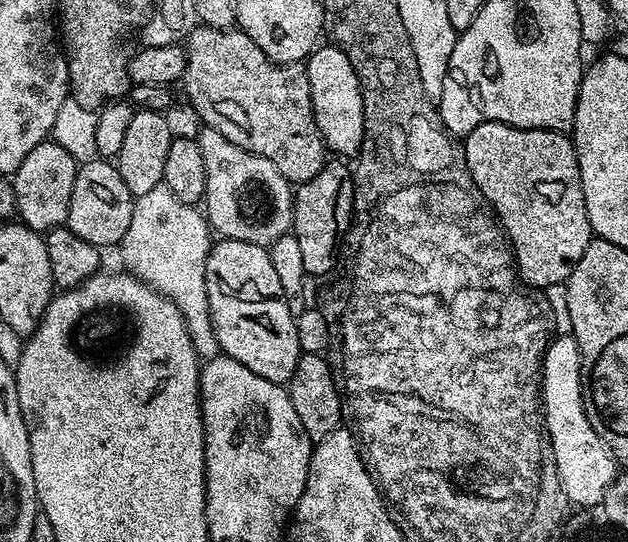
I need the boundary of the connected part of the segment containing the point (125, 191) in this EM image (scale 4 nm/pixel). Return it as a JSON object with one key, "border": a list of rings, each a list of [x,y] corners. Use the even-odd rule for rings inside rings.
{"border":[[[98,156],[92,159],[92,162],[87,162],[84,166],[82,163],[75,171],[73,196],[69,200],[69,216],[65,225],[90,246],[115,248],[122,243],[125,231],[129,228],[135,198],[129,188],[125,188],[125,180],[121,180],[121,172],[114,161]]]}

